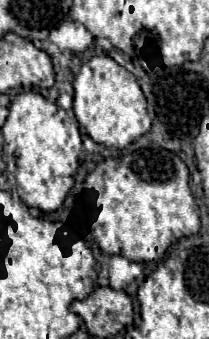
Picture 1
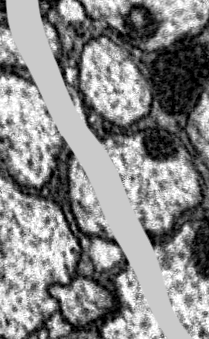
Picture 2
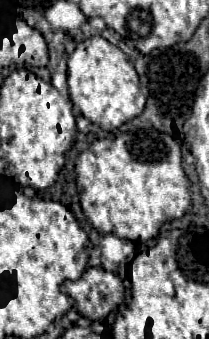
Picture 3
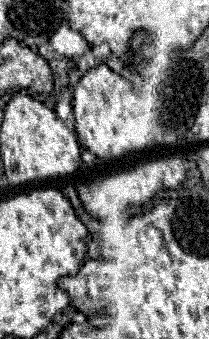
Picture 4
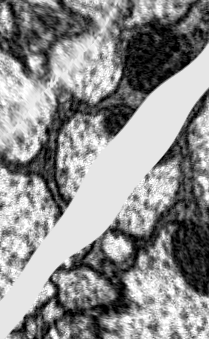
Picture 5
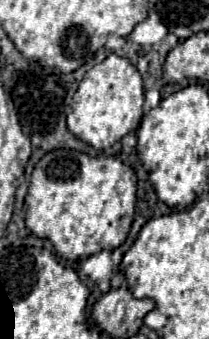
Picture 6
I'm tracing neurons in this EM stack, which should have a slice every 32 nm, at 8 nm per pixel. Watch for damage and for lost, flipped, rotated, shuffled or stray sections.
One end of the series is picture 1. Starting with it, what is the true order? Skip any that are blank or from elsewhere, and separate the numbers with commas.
1, 3, 4, 6, 2, 5

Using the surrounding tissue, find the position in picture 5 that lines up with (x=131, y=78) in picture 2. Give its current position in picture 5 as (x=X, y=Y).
(x=109, y=57)

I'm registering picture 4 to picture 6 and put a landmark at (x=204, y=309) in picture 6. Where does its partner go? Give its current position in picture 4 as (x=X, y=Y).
(x=8, y=290)

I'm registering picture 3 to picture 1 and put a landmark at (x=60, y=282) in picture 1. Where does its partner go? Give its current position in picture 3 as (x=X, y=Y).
(x=52, y=262)

